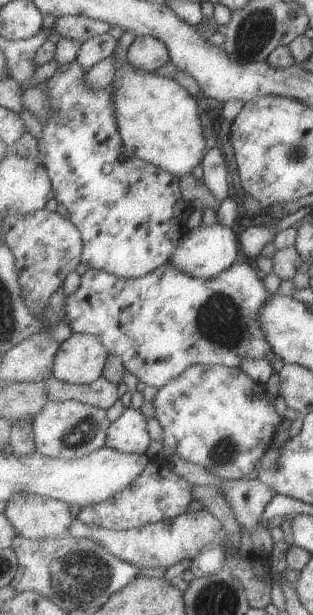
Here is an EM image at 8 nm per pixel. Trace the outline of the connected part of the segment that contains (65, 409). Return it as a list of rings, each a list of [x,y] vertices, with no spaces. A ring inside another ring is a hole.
[[[52,401],[33,420],[37,452],[55,459],[79,459],[104,448],[111,428],[106,409],[78,401]]]

